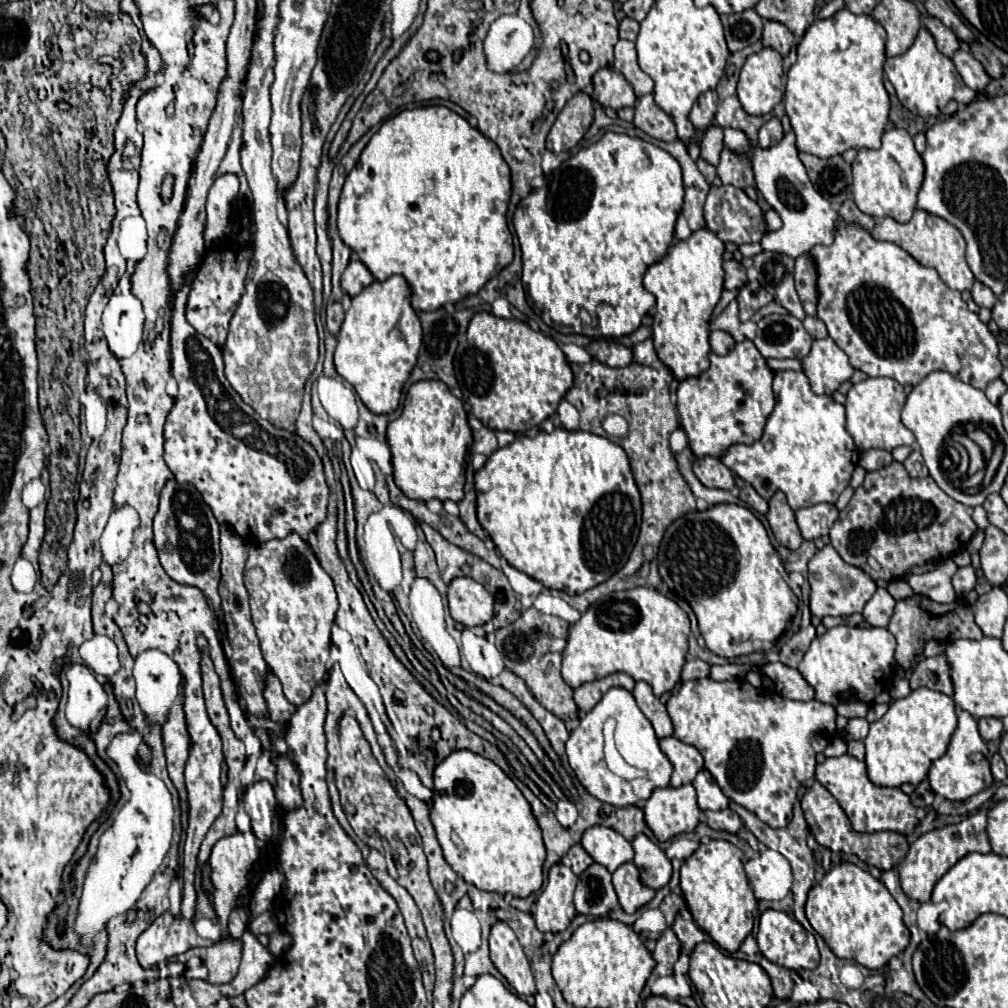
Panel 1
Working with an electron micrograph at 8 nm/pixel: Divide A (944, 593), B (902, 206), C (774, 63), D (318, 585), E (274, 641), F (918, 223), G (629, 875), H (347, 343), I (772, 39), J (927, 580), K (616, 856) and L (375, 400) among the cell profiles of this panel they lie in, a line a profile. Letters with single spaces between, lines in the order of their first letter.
A J
B
C
D E
F
G
H L
I
K

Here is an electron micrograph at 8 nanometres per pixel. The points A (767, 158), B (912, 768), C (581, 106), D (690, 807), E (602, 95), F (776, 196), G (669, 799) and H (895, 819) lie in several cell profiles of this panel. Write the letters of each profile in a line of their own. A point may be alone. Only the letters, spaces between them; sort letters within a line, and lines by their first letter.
A F
B
C
D G
E
H

